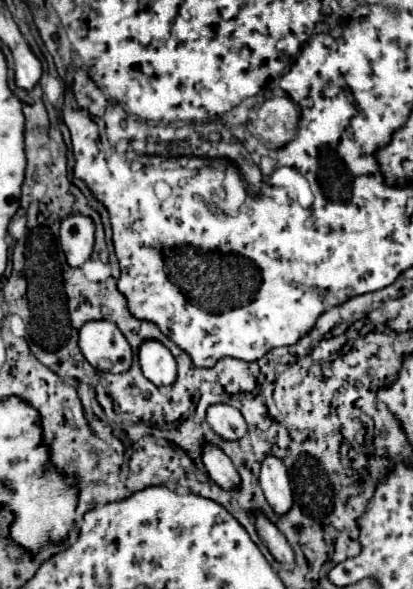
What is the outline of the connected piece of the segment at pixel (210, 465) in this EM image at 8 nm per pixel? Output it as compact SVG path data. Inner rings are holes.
M208 445L208 449L204 449L202 453L202 461L210 479L218 487L222 487L224 491L232 491L240 487L240 475L224 451L212 449L212 445Z

